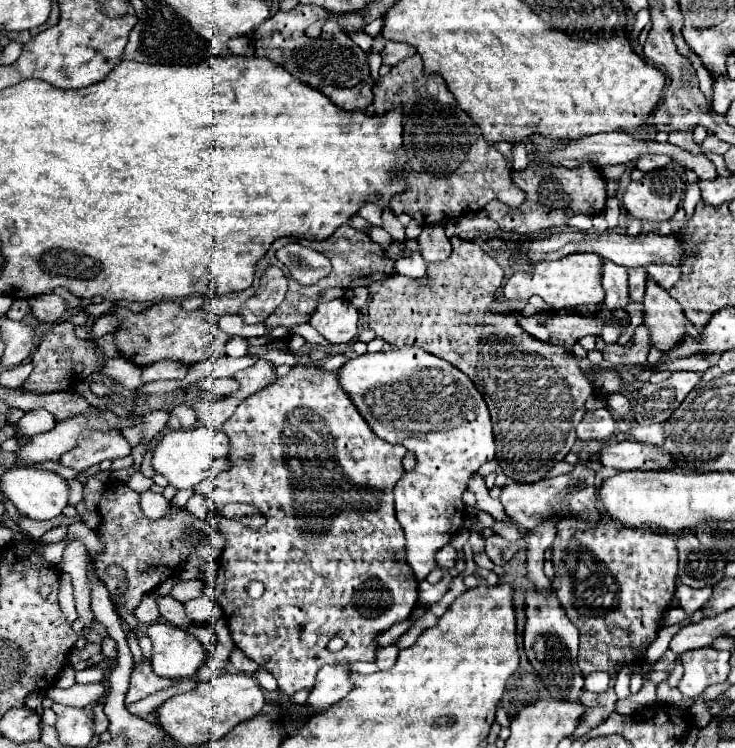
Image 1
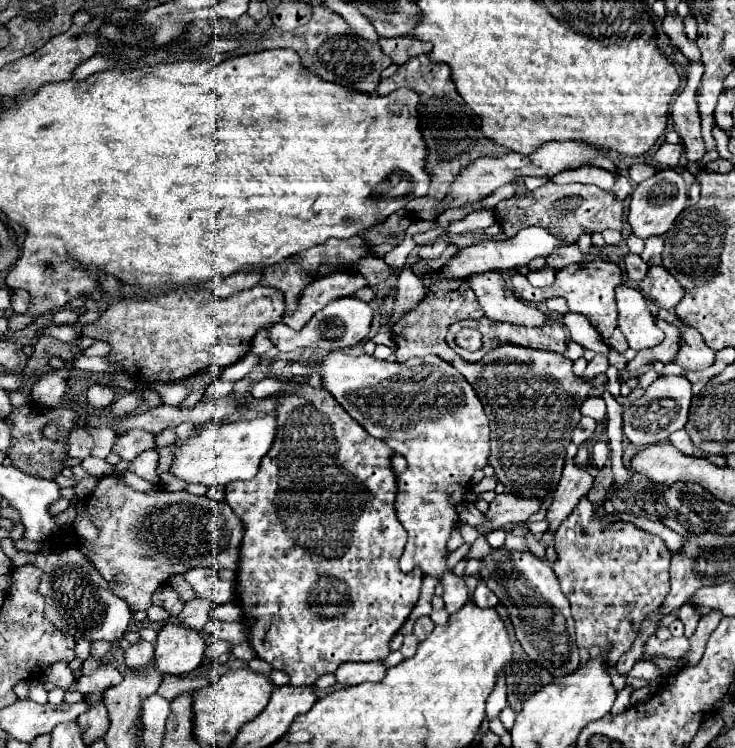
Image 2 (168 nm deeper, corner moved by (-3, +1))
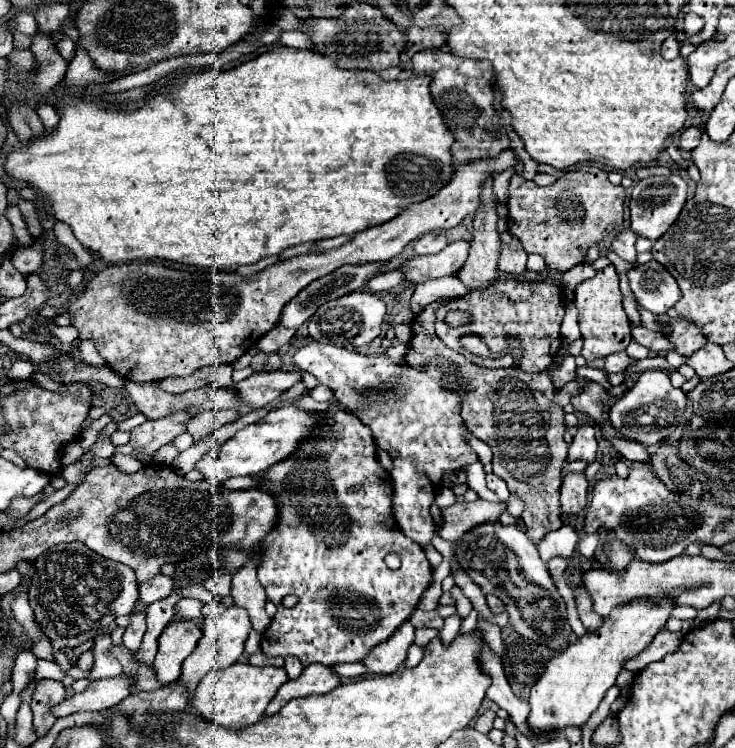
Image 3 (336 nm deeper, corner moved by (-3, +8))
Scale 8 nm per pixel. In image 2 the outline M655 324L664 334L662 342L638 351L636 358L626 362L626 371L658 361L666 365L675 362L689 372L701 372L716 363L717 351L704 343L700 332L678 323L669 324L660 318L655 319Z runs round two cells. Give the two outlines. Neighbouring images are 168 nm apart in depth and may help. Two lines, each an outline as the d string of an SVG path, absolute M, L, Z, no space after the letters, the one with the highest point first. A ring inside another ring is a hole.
M660 318L655 319L655 324L662 330L664 338L660 344L638 351L631 362L626 362L626 371L634 371L646 364L654 363L656 361L662 362L662 364L670 364L676 359L676 355L679 352L681 345L681 332L679 332L679 324L668 323Z
M679 324L681 345L674 362L689 372L701 372L716 363L717 351L704 343L700 332Z

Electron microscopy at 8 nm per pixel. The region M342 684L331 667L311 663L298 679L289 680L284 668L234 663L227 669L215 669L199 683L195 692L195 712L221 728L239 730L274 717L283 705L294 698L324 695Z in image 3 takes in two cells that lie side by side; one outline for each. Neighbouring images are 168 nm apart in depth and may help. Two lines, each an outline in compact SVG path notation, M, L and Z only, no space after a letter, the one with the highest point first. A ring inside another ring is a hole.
M234 663L227 669L215 669L199 683L195 692L195 712L221 728L239 730L261 722L262 715L278 688L289 681L284 668Z
M311 663L303 668L298 679L286 681L278 688L275 697L266 706L261 720L274 717L283 705L294 698L324 695L341 684L341 677L331 670L331 667L321 665L321 663Z

